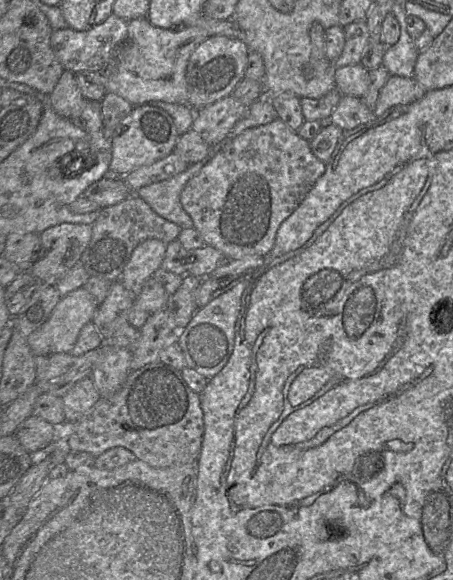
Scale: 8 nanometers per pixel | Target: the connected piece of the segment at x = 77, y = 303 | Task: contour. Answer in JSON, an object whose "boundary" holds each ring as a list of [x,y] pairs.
{"boundary":[[[78,288],[62,296],[48,320],[26,337],[34,356],[47,356],[57,353],[70,353],[77,342],[81,329],[93,320],[98,305],[84,288]]]}

